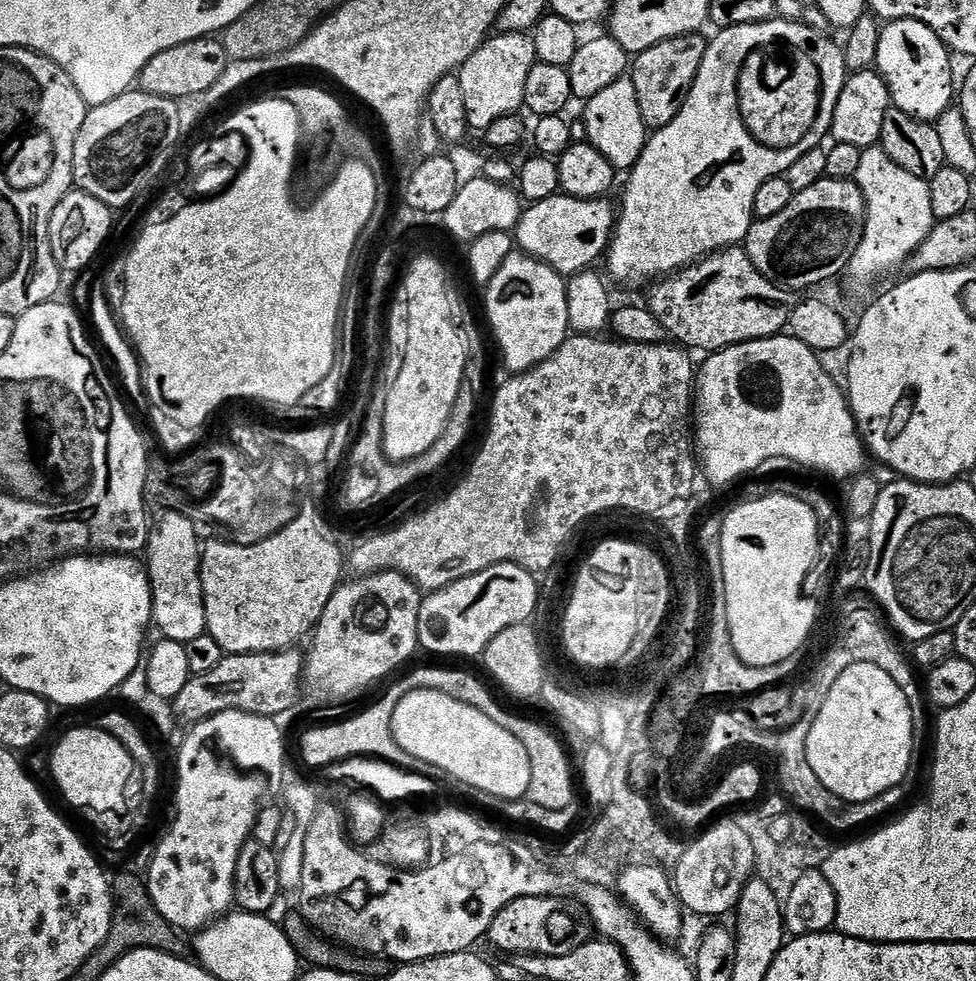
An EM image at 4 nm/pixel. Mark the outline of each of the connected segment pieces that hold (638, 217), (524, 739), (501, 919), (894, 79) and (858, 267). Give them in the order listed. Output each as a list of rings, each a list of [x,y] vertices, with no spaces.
[[[773,18],[770,20],[766,20],[762,23],[744,23],[742,26],[734,26],[733,28],[721,28],[715,33],[717,35],[716,37],[711,37],[711,39],[708,40],[708,49],[706,50],[706,54],[702,58],[702,66],[700,67],[700,69],[698,70],[698,74],[694,78],[694,82],[692,83],[692,89],[689,90],[687,96],[684,97],[680,109],[678,110],[678,114],[674,118],[674,122],[670,122],[669,124],[667,124],[667,126],[665,126],[665,128],[655,129],[655,131],[653,131],[651,135],[649,135],[648,143],[644,145],[644,149],[642,150],[642,154],[638,158],[638,162],[627,173],[628,185],[626,185],[624,188],[624,201],[621,202],[620,208],[618,204],[618,219],[616,221],[616,227],[612,233],[612,243],[608,245],[608,250],[606,253],[606,261],[608,260],[608,272],[610,275],[613,276],[614,279],[617,280],[618,283],[644,284],[647,282],[647,280],[657,279],[656,281],[659,281],[661,278],[671,277],[673,274],[679,273],[685,268],[692,267],[693,264],[717,252],[721,252],[723,248],[730,248],[739,245],[741,242],[747,241],[748,232],[750,231],[754,223],[754,202],[758,198],[758,190],[762,190],[762,186],[766,182],[770,182],[771,180],[783,177],[785,175],[784,171],[786,171],[787,168],[794,167],[796,164],[796,159],[800,160],[807,154],[807,152],[814,151],[815,148],[823,142],[824,136],[826,140],[826,137],[832,131],[832,119],[834,118],[834,110],[838,106],[838,98],[842,94],[844,84],[848,81],[850,73],[847,68],[847,64],[844,61],[843,47],[841,47],[839,43],[836,45],[834,41],[827,40],[827,38],[824,37],[822,33],[815,32],[815,30],[806,23],[807,22],[801,22],[799,20],[783,20],[781,18]]]
[[[416,668],[409,676],[400,676],[395,681],[394,688],[405,687],[402,693],[393,691],[391,700],[402,702],[406,694],[414,690],[436,690],[438,694],[446,694],[450,698],[456,698],[458,702],[464,702],[466,706],[474,706],[486,714],[498,726],[502,726],[510,734],[522,742],[526,754],[530,758],[530,790],[526,800],[536,803],[538,806],[546,807],[547,810],[564,810],[577,803],[576,784],[572,781],[572,768],[568,765],[568,756],[564,753],[564,748],[560,745],[560,740],[552,732],[547,732],[540,724],[535,724],[532,720],[527,720],[524,716],[515,716],[512,712],[507,712],[486,689],[480,685],[480,680],[472,672],[463,672],[460,668]]]
[[[527,896],[510,902],[510,906],[506,906],[494,918],[487,939],[492,940],[494,947],[516,956],[570,954],[570,950],[584,944],[586,933],[579,918],[567,912],[562,901],[550,896]]]
[[[908,19],[883,25],[875,67],[887,82],[895,109],[931,124],[949,109],[956,96],[956,85],[952,64],[946,55],[948,50],[925,23]]]
[[[872,145],[861,151],[854,179],[867,202],[867,222],[864,224],[863,241],[859,243],[854,258],[848,264],[846,276],[856,286],[870,286],[885,274],[898,267],[902,268],[907,263],[907,259],[932,232],[936,219],[931,209],[928,180],[905,170],[901,163],[893,155],[885,152],[881,145]]]

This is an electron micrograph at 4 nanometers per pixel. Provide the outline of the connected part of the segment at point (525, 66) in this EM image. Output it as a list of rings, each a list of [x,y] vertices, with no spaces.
[[[522,32],[493,35],[485,40],[478,50],[474,50],[474,54],[470,54],[468,61],[458,69],[463,101],[466,106],[468,128],[472,130],[474,128],[485,130],[499,119],[506,118],[507,116],[516,116],[524,108],[526,77],[530,75],[530,70],[536,63],[538,61],[536,59],[535,42],[532,38],[526,39],[525,33]]]

